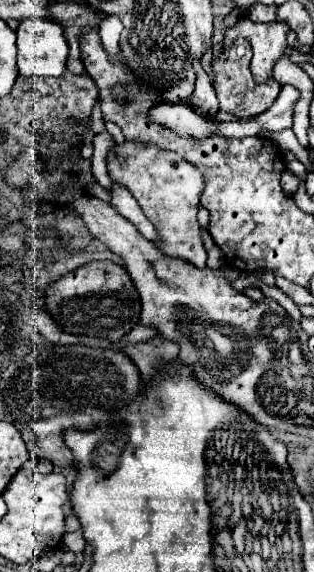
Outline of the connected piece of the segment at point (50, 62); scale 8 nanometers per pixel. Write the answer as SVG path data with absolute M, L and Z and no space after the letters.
M23 19L17 27L17 71L25 77L39 75L39 77L59 77L67 69L69 45L63 35L61 25L43 19Z

